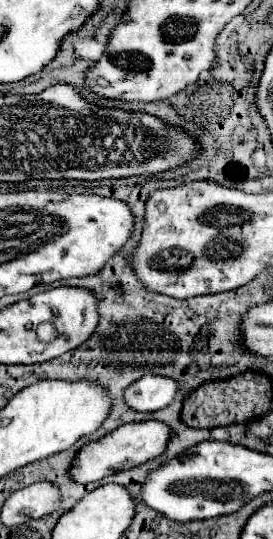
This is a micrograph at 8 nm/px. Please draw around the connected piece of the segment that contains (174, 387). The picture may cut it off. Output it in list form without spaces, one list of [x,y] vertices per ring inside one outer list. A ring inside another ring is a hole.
[[[145,374],[125,390],[127,406],[137,412],[153,412],[167,408],[179,394],[179,382],[167,376]]]

